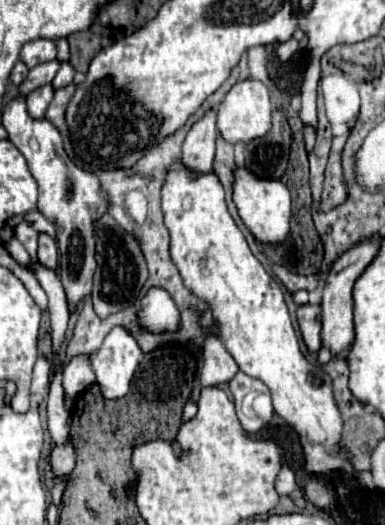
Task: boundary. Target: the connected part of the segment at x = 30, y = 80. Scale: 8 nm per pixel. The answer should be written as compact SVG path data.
M54 59L54 61L46 61L46 63L40 63L36 67L30 69L26 81L20 85L20 95L28 95L30 91L46 85L46 83L52 83L52 79L56 77L58 69L60 69L60 61Z

